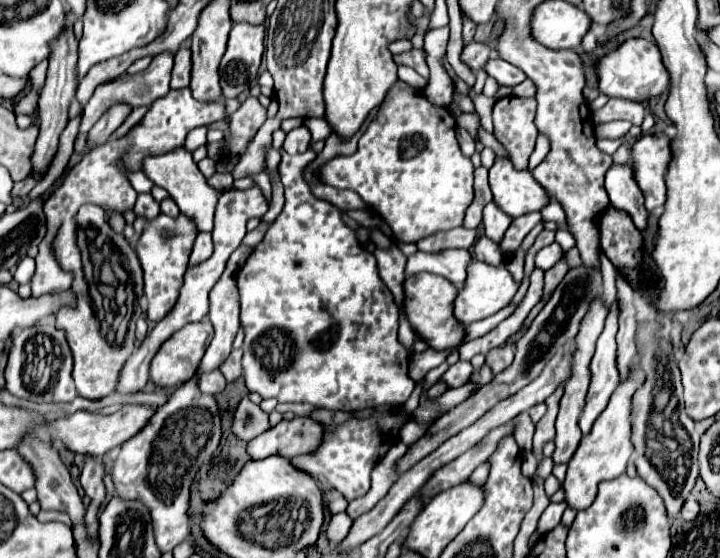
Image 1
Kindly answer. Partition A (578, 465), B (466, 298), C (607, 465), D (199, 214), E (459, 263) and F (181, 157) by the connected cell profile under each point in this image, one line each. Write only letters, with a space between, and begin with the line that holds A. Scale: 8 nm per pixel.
A C
B
D F
E

